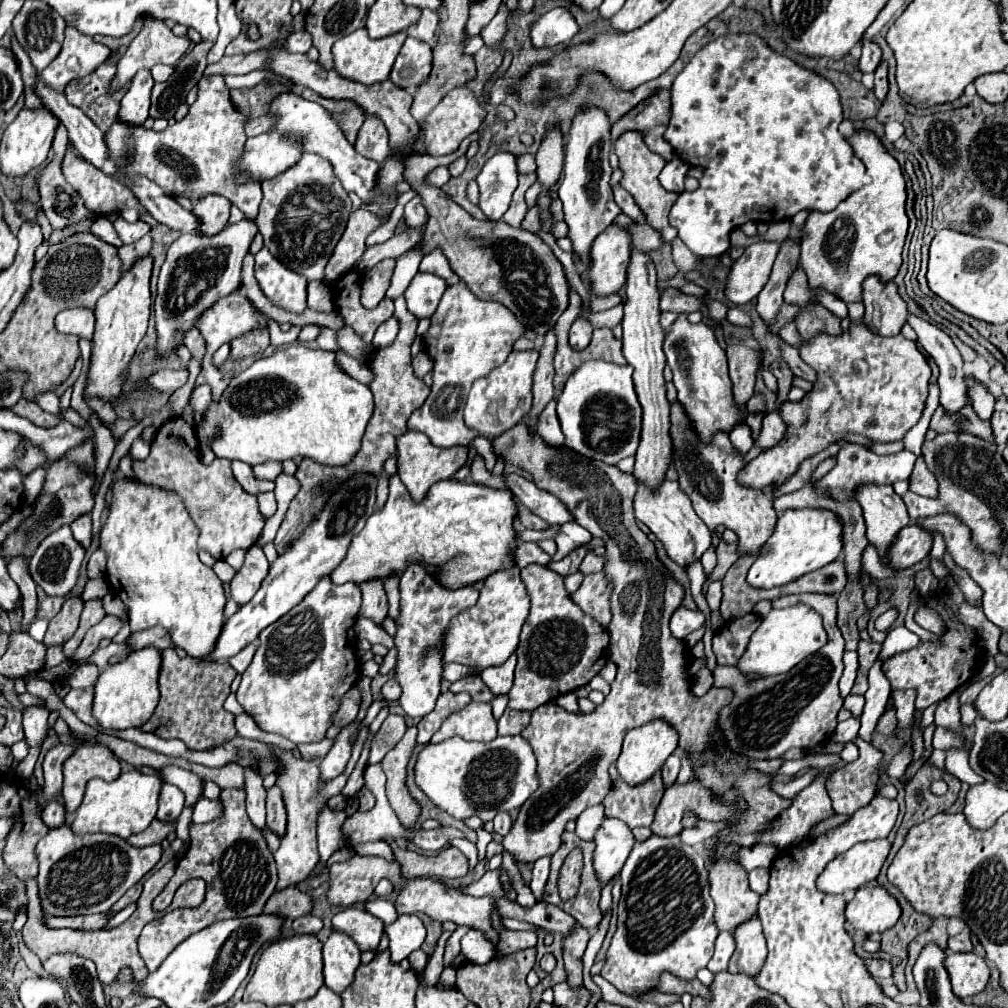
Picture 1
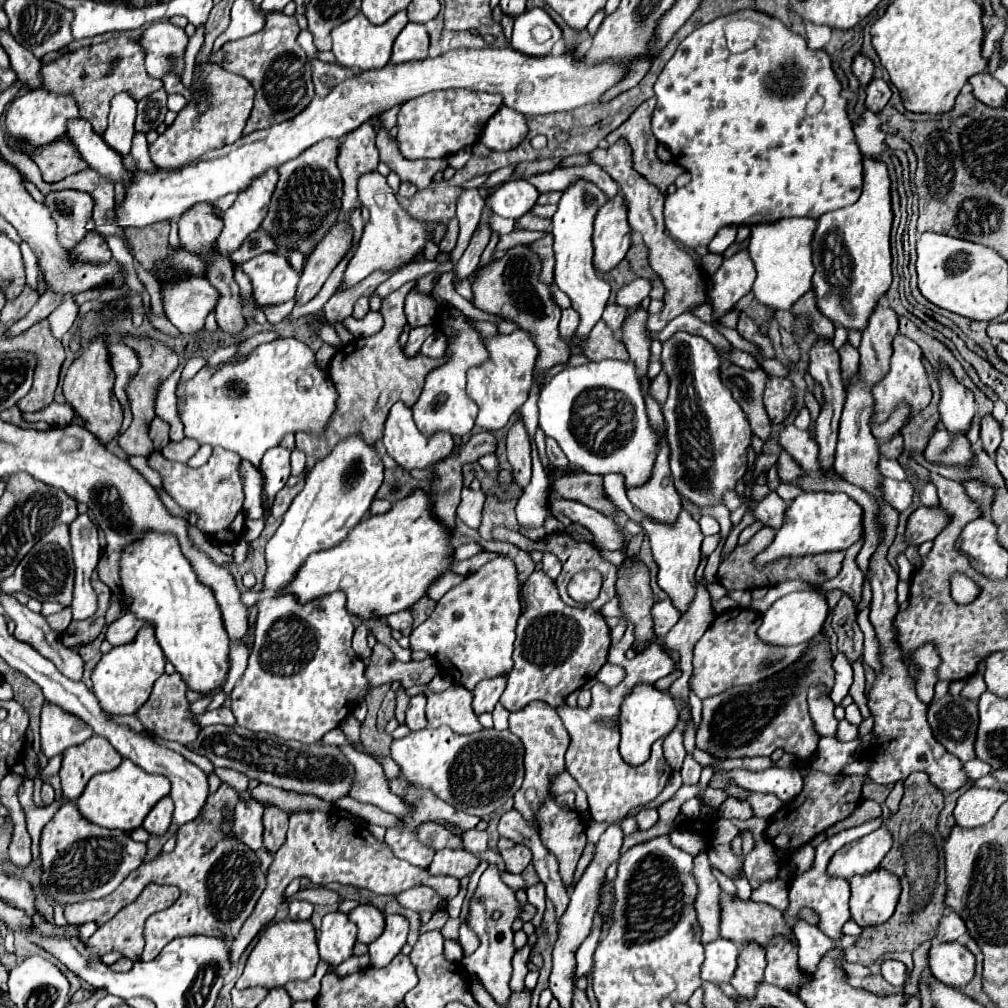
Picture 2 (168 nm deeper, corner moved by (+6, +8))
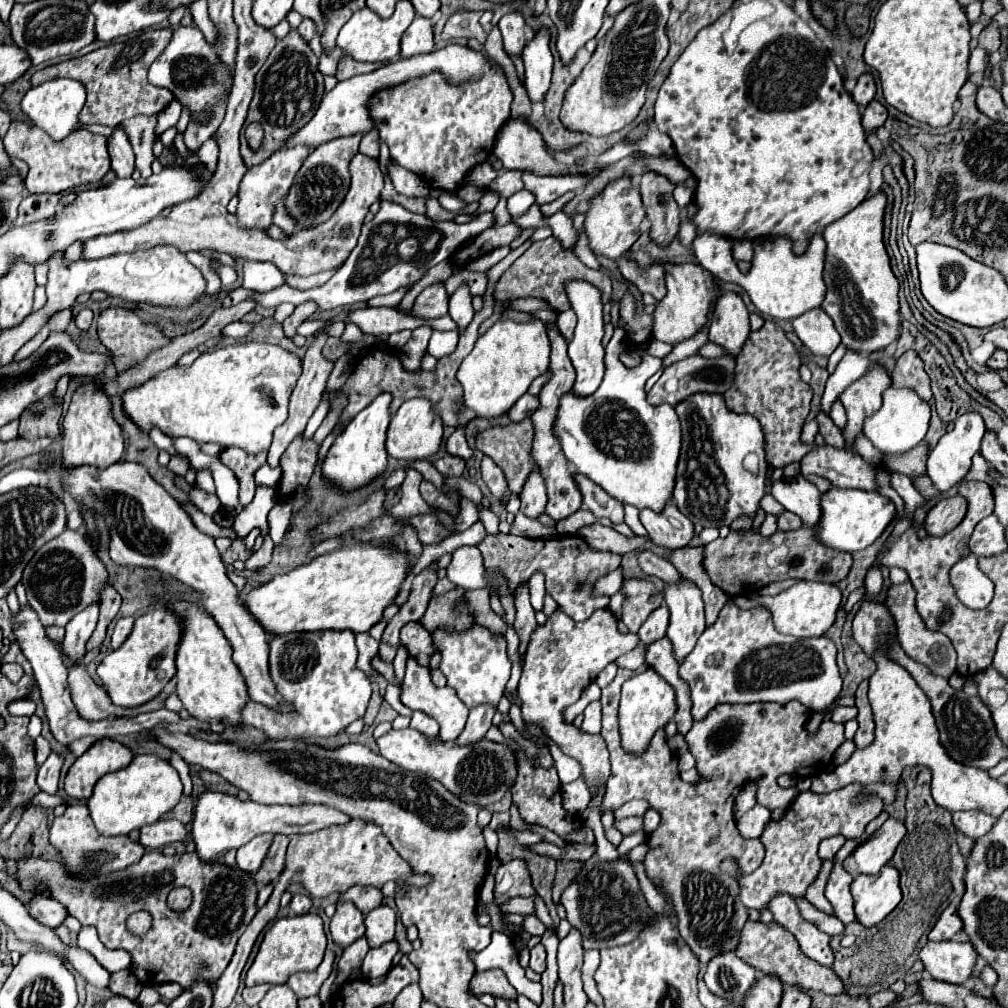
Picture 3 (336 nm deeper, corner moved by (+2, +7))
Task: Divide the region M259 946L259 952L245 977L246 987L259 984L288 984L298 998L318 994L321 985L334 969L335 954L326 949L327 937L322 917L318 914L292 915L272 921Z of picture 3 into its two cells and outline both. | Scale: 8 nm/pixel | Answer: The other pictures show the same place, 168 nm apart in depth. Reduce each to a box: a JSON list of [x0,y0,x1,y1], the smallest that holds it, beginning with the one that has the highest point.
[[246,911,327,987],[286,949,335,998]]

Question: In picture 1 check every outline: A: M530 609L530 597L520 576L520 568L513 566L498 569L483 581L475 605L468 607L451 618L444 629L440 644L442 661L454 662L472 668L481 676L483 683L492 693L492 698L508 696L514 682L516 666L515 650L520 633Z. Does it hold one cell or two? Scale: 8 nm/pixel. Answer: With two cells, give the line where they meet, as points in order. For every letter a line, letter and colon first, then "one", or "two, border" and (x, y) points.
A: two, border (513, 654), (500, 665), (484, 668), (478, 674)

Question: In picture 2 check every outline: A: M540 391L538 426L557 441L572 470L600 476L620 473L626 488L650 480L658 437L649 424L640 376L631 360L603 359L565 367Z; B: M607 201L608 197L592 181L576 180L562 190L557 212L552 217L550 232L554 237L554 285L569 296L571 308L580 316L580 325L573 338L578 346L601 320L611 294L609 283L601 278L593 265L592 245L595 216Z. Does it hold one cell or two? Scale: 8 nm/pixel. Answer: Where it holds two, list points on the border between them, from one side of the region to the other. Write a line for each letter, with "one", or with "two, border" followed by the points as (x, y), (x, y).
A: one
B: one

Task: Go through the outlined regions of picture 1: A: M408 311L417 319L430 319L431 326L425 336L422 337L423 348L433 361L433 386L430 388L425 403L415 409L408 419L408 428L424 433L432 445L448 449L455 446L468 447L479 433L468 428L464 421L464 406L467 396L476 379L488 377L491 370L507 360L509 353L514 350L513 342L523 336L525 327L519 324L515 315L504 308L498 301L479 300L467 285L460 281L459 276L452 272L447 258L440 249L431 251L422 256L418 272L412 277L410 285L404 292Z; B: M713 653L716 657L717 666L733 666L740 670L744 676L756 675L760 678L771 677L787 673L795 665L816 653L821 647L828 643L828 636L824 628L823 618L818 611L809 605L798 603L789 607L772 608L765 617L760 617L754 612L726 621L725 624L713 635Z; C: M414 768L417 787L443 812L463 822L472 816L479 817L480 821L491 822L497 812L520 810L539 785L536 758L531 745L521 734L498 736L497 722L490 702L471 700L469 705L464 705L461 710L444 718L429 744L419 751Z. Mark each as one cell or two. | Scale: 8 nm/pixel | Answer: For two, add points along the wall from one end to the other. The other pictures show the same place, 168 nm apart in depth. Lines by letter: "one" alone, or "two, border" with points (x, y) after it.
A: two, border (418, 272), (430, 272), (439, 276), (445, 283), (440, 300), (430, 318)
B: two, border (762, 618), (748, 640), (744, 652), (738, 659), (738, 667)
C: two, border (498, 736), (489, 741), (467, 741), (455, 735), (438, 742), (430, 742)

